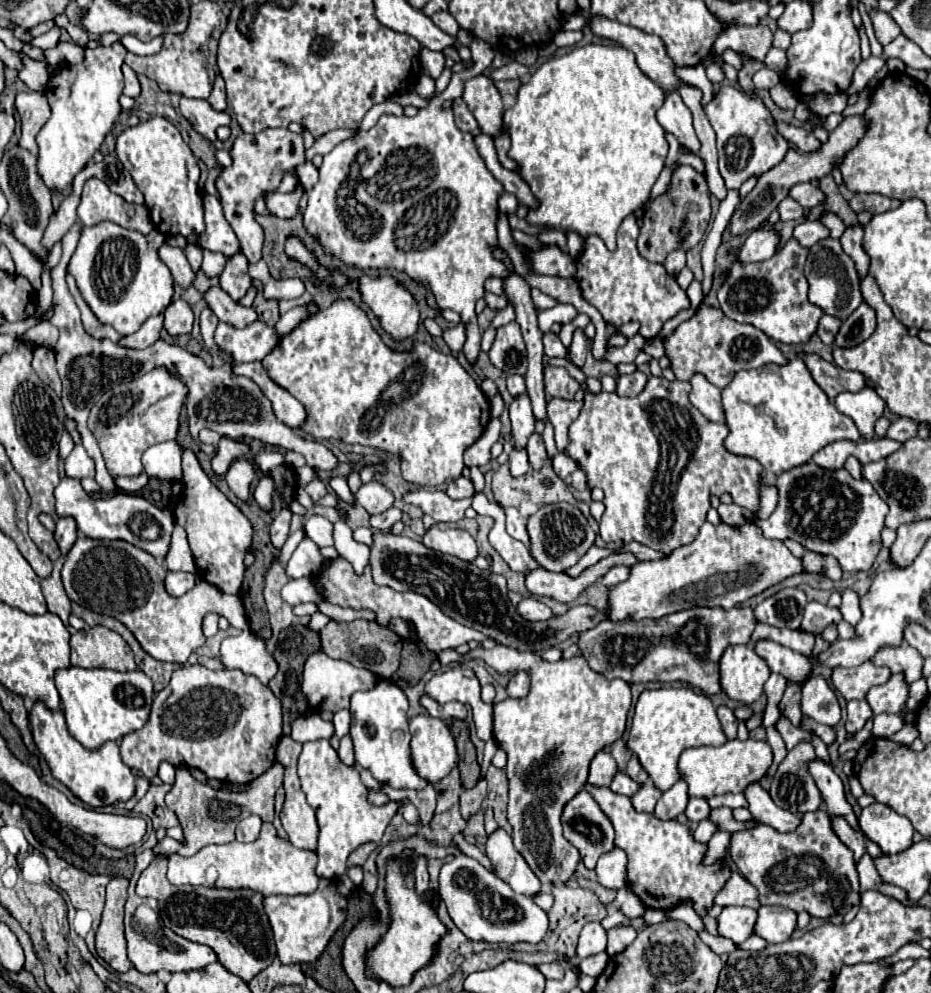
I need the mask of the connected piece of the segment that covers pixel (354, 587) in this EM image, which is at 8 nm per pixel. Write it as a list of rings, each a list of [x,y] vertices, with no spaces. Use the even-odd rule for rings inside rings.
[[[335,557],[335,559],[329,559],[327,565],[323,565],[323,569],[317,575],[313,575],[313,581],[319,587],[325,601],[339,605],[339,607],[373,611],[377,625],[387,627],[389,621],[395,617],[409,619],[415,625],[415,629],[419,631],[419,639],[423,641],[423,645],[433,653],[439,653],[439,651],[449,649],[449,647],[459,647],[459,645],[465,645],[469,641],[483,643],[487,639],[487,635],[479,633],[477,629],[465,627],[465,625],[457,623],[455,619],[447,617],[433,601],[429,601],[421,593],[411,593],[411,591],[399,593],[399,591],[393,591],[391,587],[375,585],[373,577],[371,577],[371,565],[367,565],[367,569],[359,575],[351,569],[349,561],[345,561],[343,557]]]

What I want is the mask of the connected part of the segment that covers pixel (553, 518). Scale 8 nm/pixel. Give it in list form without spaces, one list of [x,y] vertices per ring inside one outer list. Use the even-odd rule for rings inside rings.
[[[551,503],[551,505],[541,507],[537,513],[533,513],[529,517],[527,531],[529,531],[529,539],[531,539],[531,545],[529,545],[531,557],[545,571],[569,569],[595,543],[595,533],[589,527],[587,519],[583,517],[583,513],[577,507],[573,507],[569,503]]]

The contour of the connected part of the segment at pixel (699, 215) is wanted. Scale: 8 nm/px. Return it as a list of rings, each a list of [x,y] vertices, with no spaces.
[[[679,165],[671,175],[669,191],[657,197],[653,203],[649,203],[649,207],[645,209],[637,249],[647,261],[663,263],[671,251],[693,249],[703,239],[709,219],[711,219],[711,205],[705,175],[689,165]]]

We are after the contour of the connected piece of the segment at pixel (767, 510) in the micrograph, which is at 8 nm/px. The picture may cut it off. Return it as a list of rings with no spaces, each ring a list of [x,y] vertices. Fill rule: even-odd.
[[[767,485],[761,489],[761,509],[755,513],[755,517],[759,519],[767,519],[777,505],[777,491],[773,485]]]

